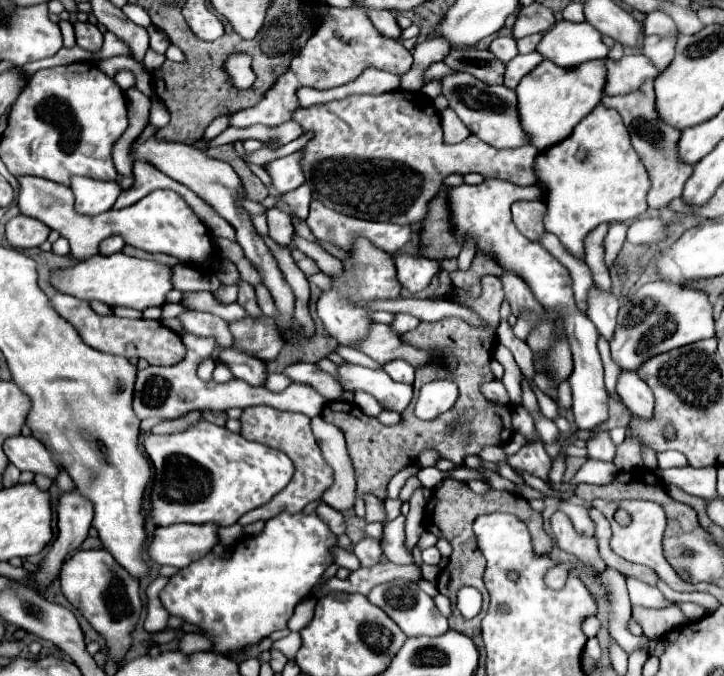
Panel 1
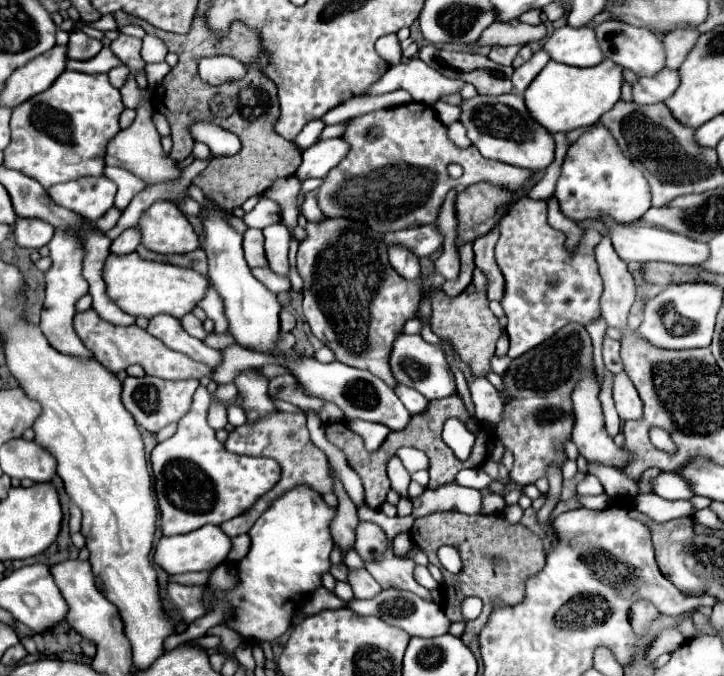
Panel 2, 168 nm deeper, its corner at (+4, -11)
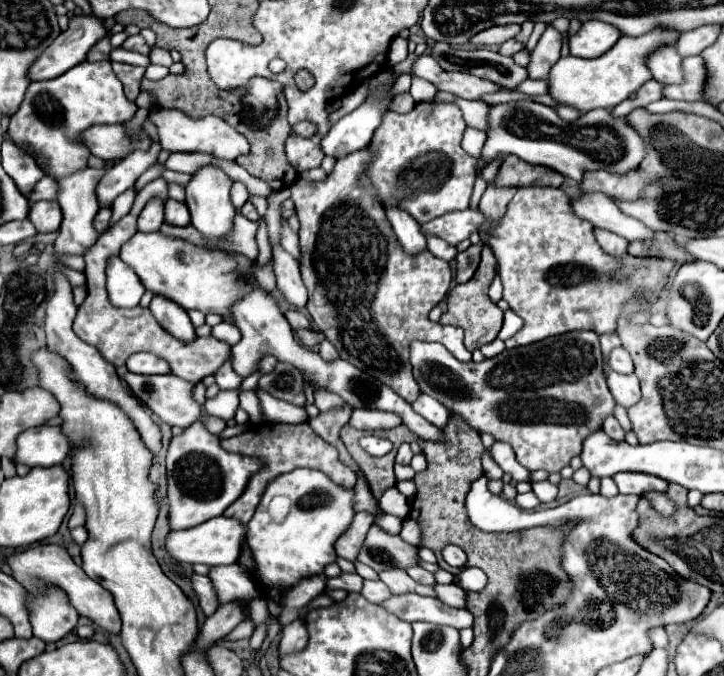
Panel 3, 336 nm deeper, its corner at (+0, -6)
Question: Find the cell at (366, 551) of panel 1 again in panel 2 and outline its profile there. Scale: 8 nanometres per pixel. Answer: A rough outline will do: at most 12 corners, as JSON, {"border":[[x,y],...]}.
{"border":[[365,568],[349,572],[355,598],[369,600],[383,590]]}

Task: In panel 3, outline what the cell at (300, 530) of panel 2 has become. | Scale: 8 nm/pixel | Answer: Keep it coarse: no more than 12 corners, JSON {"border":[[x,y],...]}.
{"border":[[315,469],[269,483],[247,543],[279,593],[335,563],[353,489]]}

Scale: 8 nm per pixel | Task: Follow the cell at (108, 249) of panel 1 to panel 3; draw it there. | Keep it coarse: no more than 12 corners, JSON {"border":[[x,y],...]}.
{"border":[[151,199],[139,215],[137,229],[159,231],[163,201]]}

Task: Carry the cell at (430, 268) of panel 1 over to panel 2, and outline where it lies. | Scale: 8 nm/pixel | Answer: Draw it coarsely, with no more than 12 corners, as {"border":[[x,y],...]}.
{"border":[[393,244],[389,262],[407,280],[421,272],[419,258]]}

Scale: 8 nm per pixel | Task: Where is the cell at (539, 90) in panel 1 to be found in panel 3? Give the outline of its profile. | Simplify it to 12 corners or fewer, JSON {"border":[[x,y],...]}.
{"border":[[623,35],[597,59],[561,57],[549,95],[581,113],[613,109],[647,79],[645,57],[675,43]]}

